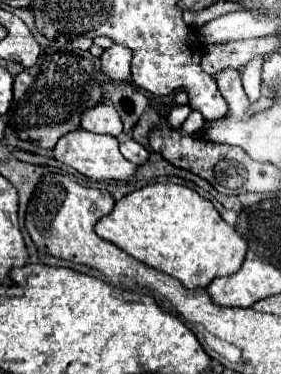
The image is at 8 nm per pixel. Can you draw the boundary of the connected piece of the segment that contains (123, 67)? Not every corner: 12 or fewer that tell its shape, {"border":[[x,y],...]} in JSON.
{"border":[[112,45],[100,57],[112,81],[130,81],[132,51]]}

